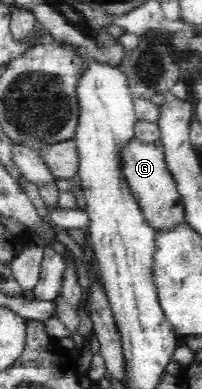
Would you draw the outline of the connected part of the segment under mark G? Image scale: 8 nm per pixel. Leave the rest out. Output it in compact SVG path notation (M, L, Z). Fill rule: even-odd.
M132 137L127 143L121 146L121 151L117 154L121 173L124 180L142 209L146 220L154 229L170 230L180 223L185 222L185 214L182 201L165 161L165 154L162 149L156 147L154 143L140 141Z

